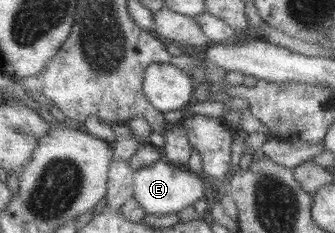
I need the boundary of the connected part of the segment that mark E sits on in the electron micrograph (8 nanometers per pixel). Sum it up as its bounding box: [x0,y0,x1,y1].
[134,159,205,215]

